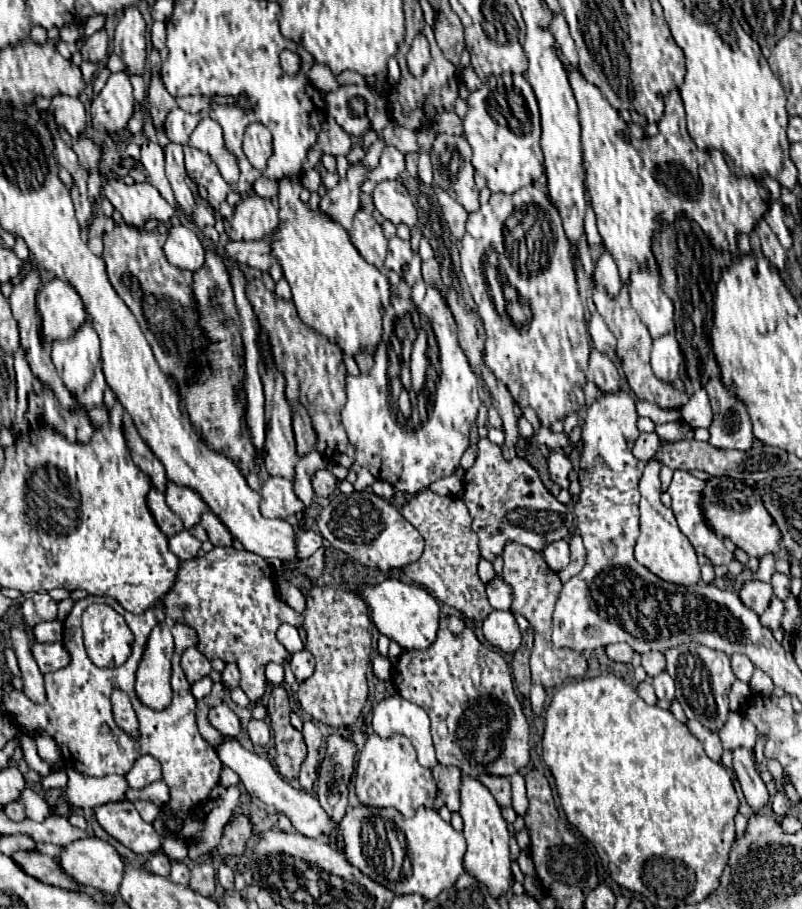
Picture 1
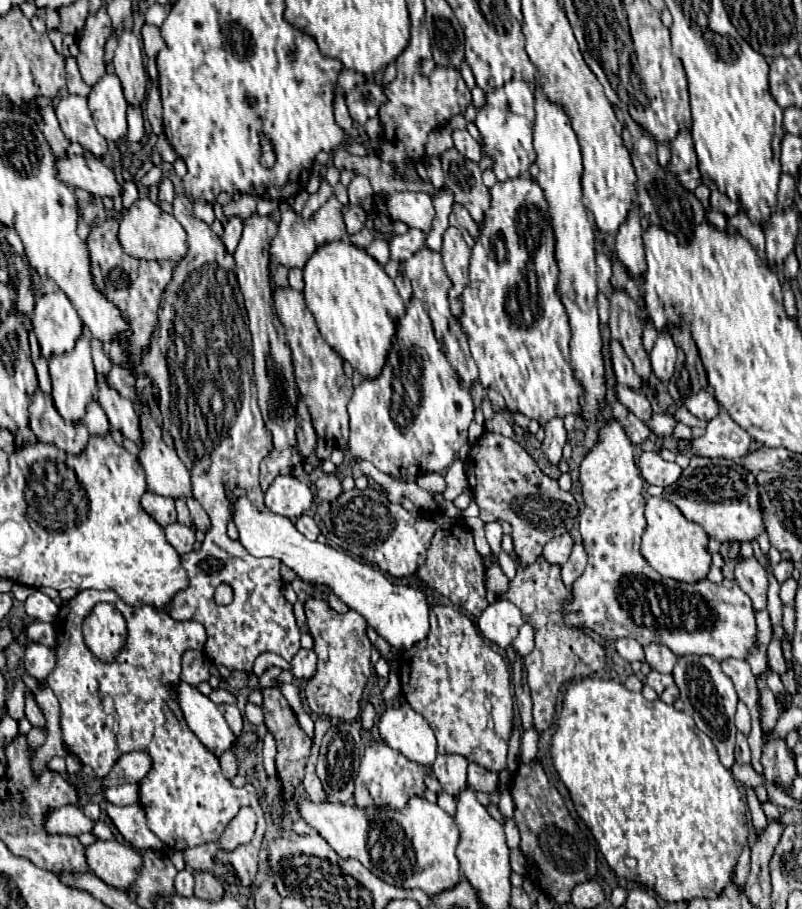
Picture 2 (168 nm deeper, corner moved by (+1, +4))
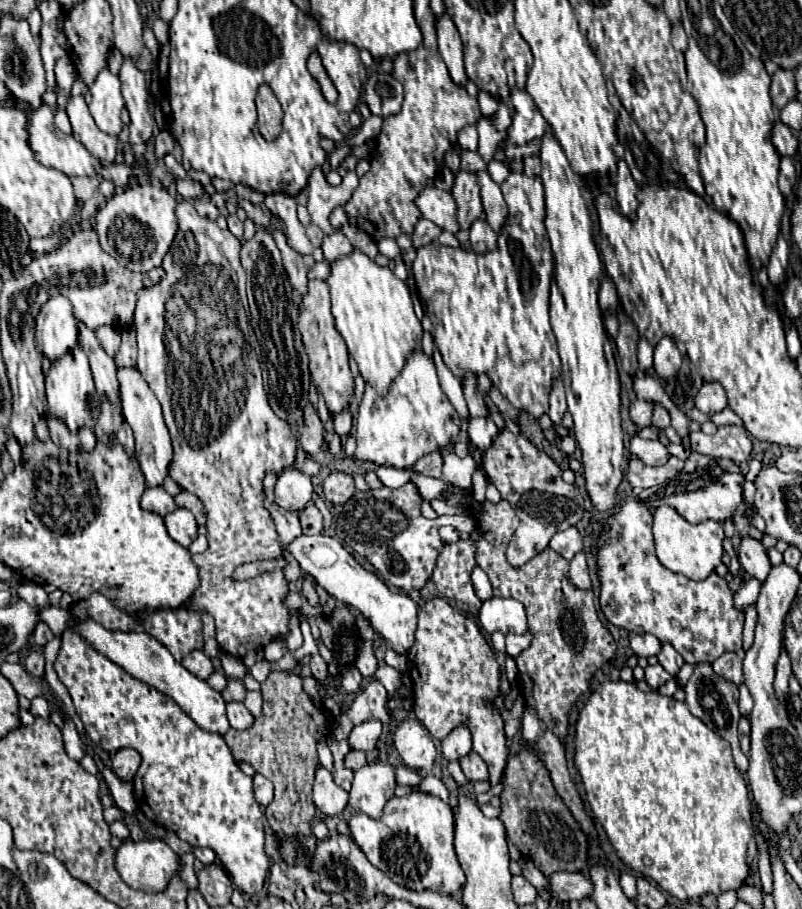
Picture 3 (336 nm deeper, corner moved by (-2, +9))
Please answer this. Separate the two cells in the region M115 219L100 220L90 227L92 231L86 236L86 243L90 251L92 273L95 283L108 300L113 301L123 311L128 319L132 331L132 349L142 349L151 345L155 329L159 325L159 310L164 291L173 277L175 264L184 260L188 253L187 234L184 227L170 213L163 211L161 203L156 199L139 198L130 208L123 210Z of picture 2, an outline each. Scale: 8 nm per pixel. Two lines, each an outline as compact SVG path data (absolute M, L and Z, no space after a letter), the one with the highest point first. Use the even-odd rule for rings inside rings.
M139 198L119 215L119 241L124 251L132 257L146 260L167 260L178 264L188 253L187 234L184 227L170 213L163 211L156 199Z
M112 216L115 219L108 219L108 221L100 220L98 224L90 227L92 231L90 235L86 236L86 243L90 251L92 273L95 277L95 283L104 293L108 300L113 301L119 309L123 311L124 316L128 319L132 331L132 349L142 349L146 345L151 345L155 329L159 325L159 310L162 302L164 291L167 285L170 284L173 277L175 264L167 260L146 260L132 257L124 251L123 246L119 241L119 227L120 217Z

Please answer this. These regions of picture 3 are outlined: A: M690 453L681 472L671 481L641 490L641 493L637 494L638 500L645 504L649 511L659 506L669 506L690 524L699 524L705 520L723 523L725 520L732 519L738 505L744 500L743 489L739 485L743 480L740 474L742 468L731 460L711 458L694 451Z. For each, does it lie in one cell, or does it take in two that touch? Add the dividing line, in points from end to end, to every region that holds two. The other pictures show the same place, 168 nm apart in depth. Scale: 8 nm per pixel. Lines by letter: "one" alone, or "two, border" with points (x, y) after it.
A: one

